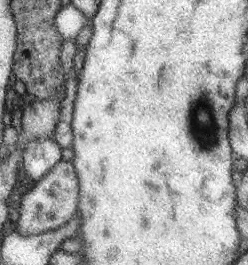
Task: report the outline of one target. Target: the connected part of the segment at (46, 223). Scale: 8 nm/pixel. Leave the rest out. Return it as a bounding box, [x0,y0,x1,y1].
[16,161,79,236]

